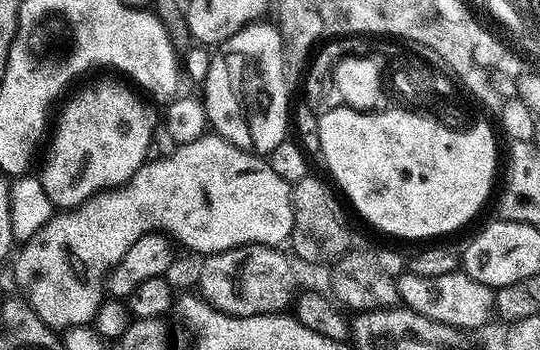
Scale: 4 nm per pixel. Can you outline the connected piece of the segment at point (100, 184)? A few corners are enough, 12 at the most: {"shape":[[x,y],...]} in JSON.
{"shape":[[123,82],[62,103],[38,175],[80,206],[148,161],[156,107]]}

